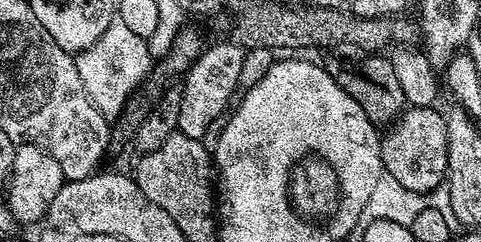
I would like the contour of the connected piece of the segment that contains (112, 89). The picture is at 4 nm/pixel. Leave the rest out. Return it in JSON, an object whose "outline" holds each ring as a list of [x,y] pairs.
{"outline":[[[113,19],[110,27],[102,31],[102,39],[91,45],[89,49],[75,54],[78,75],[82,75],[82,87],[86,95],[98,107],[98,111],[105,115],[125,112],[126,106],[133,100],[132,92],[144,81],[148,68],[153,68],[154,57],[148,50],[149,42],[143,37],[134,35],[134,31],[126,28],[126,23]]]}

